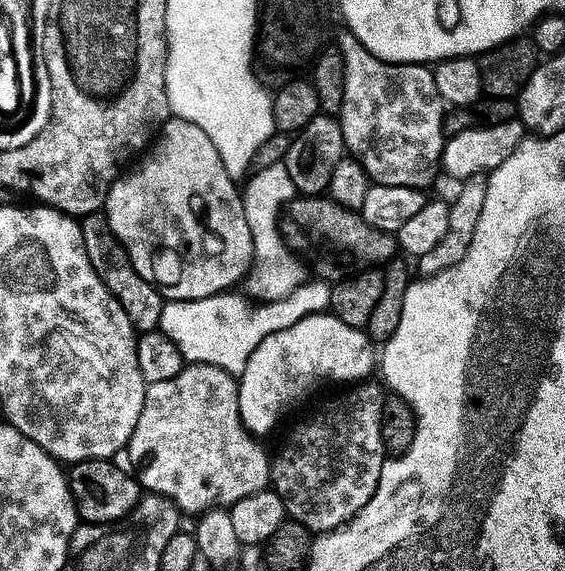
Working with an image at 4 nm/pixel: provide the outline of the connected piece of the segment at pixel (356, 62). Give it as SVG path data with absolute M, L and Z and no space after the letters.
M342 32L342 35L339 36L338 50L342 53L342 55L340 55L340 61L344 68L344 88L342 89L340 121L349 157L356 162L361 162L363 169L366 170L369 181L375 186L425 191L429 188L428 186L432 185L434 182L434 165L437 167L439 163L441 163L442 153L448 141L447 134L443 130L444 103L440 95L438 95L436 80L434 79L434 70L426 64L419 64L416 66L397 66L395 62L381 62L376 56L372 56L368 53L364 48L364 44L360 44L360 40L356 40L356 36L349 32Z

